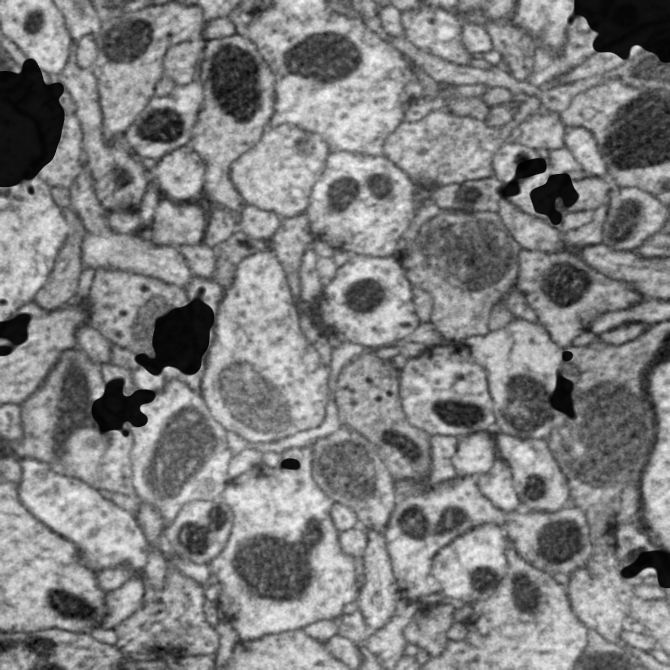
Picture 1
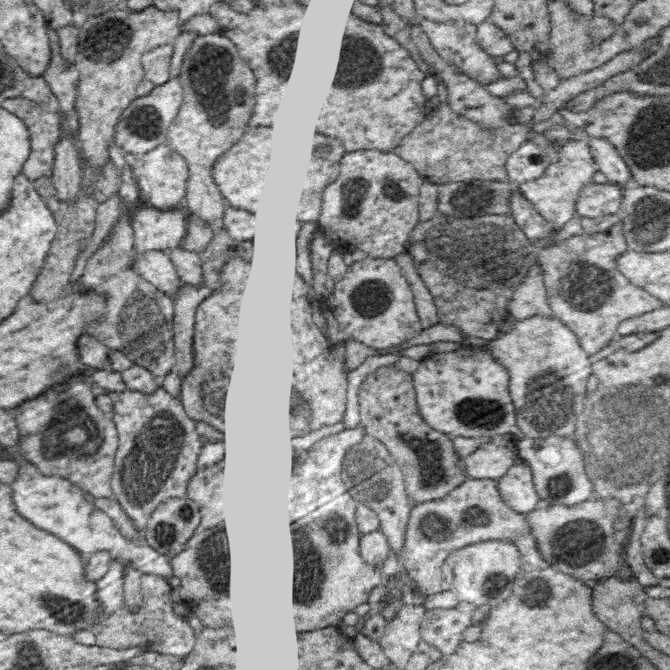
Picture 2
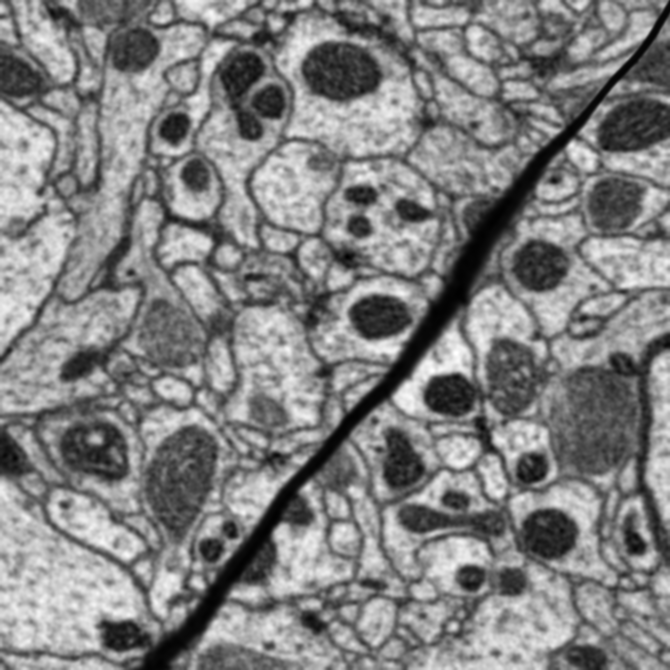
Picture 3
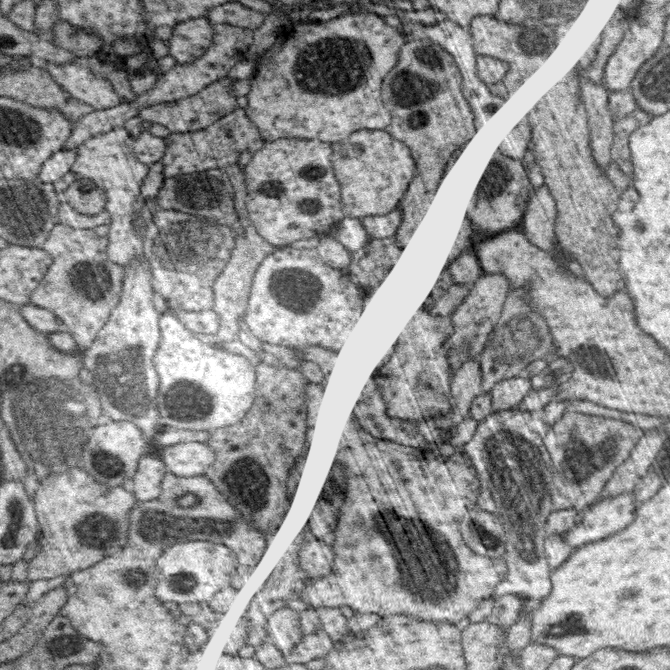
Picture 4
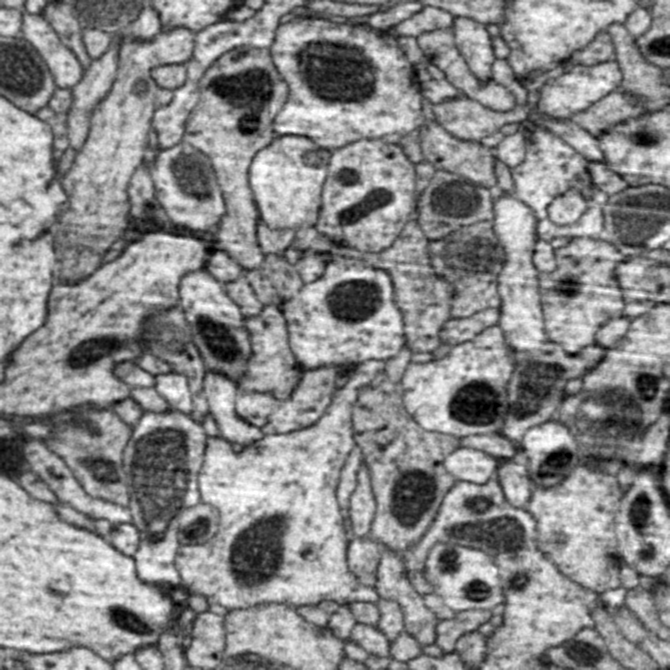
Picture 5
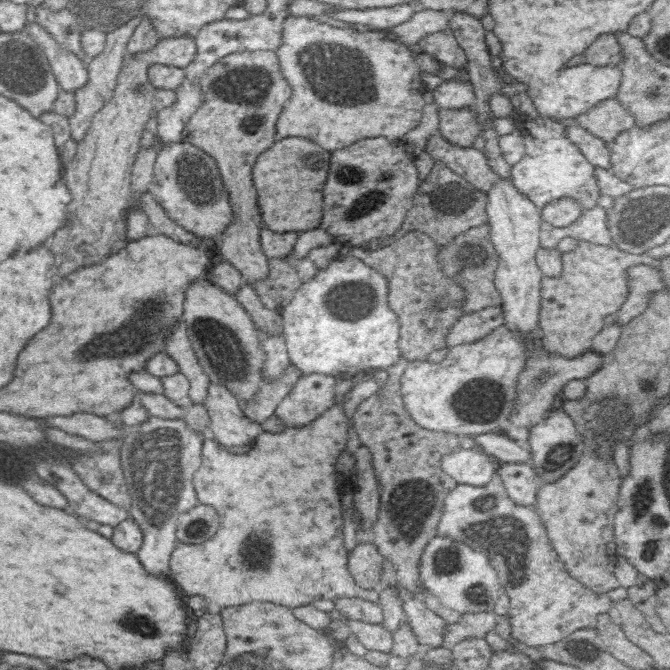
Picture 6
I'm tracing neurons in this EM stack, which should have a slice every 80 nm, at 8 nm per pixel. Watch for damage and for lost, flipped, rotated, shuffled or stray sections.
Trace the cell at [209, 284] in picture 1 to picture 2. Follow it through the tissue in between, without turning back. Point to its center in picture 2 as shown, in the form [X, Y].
[186, 301]

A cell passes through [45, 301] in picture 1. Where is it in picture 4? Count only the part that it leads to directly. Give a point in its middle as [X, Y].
[584, 201]

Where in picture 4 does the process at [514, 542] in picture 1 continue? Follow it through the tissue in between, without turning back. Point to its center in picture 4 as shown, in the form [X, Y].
[81, 523]

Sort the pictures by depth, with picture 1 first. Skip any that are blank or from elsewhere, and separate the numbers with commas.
1, 2, 3, 4, 5, 6

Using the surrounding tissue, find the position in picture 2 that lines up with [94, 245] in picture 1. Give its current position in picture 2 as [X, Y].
[79, 243]

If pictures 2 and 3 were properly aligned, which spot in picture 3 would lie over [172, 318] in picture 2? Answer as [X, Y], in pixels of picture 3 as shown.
[200, 326]

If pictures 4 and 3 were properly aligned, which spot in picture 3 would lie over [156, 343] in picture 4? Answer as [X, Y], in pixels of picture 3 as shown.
[475, 330]

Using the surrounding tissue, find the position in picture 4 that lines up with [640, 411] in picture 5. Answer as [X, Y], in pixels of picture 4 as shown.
[18, 404]

